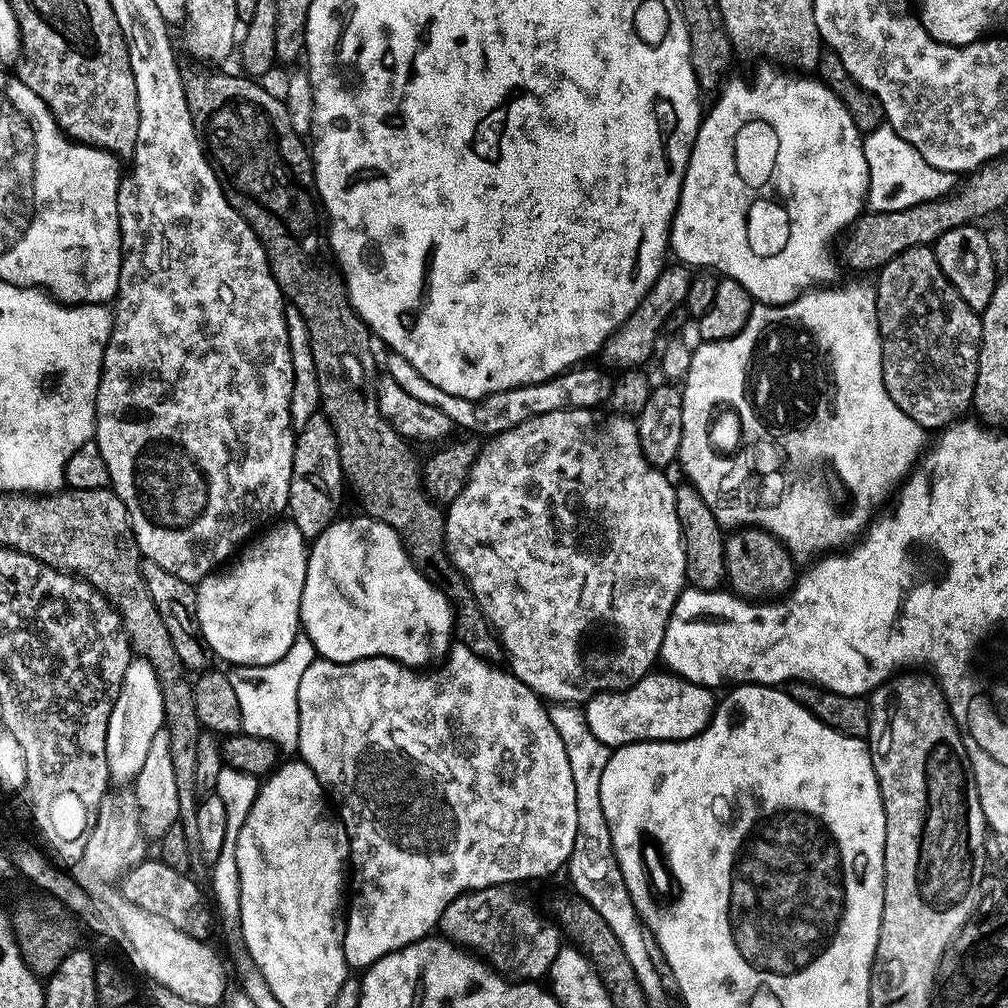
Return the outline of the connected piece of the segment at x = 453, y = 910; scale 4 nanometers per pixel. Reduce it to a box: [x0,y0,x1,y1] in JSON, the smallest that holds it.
[438,886,562,982]

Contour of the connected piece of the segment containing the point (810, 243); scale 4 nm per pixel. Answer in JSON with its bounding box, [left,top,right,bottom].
[670,67,868,306]

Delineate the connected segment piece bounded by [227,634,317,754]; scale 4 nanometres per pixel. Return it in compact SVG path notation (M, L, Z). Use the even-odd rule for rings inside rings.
M300 634L289 643L288 653L273 659L271 664L242 664L227 673L238 698L241 726L247 735L274 742L284 754L292 754L299 749L298 682L302 682L306 666L310 666L315 659L316 648L308 636Z

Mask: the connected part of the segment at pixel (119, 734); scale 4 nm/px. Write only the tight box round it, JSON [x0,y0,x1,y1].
[106,658,165,786]

